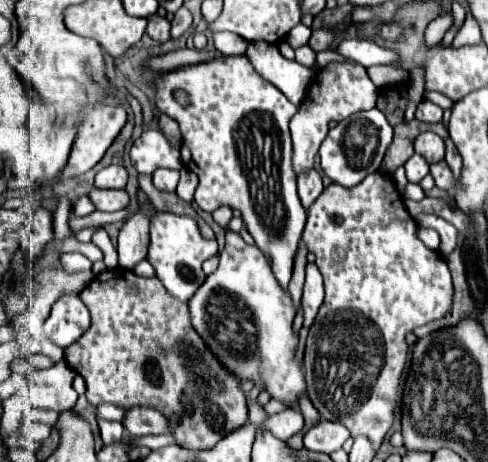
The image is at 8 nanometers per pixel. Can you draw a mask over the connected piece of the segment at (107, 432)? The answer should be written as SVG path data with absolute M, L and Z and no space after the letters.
M98 420L100 424L100 434L104 444L114 444L126 436L126 428L120 422L110 422L110 420Z

